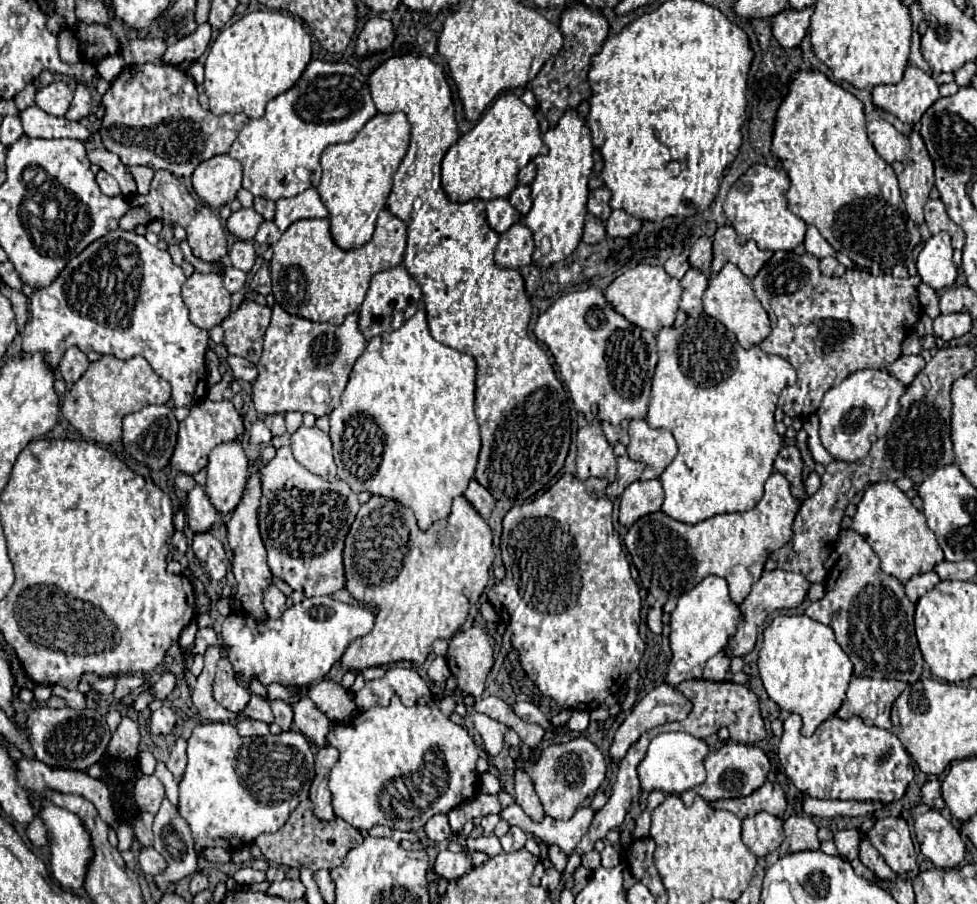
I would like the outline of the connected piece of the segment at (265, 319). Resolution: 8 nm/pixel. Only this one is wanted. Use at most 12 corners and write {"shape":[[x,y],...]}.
{"shape":[[245,298],[223,320],[223,344],[259,362],[271,306]]}

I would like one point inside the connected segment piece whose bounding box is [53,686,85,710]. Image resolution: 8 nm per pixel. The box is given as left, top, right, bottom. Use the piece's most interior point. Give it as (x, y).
(75, 699)

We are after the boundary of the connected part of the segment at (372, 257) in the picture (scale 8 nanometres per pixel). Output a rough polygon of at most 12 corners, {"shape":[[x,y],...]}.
{"shape":[[381,210],[373,238],[341,250],[329,220],[273,244],[275,302],[343,324],[369,280],[403,262],[405,224]]}

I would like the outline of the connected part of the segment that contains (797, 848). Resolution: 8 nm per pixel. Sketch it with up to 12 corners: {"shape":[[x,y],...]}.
{"shape":[[789,816],[783,824],[783,854],[817,850],[811,818]]}

